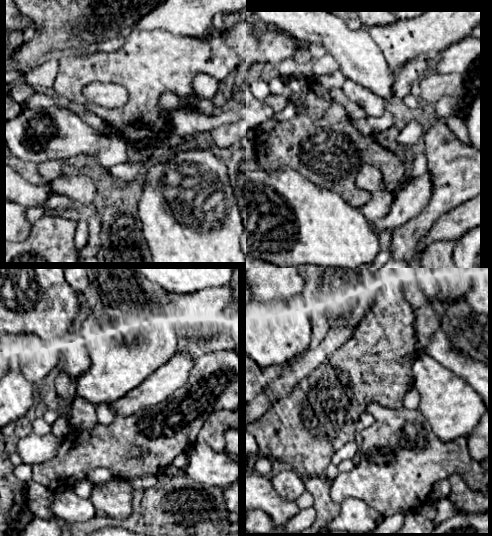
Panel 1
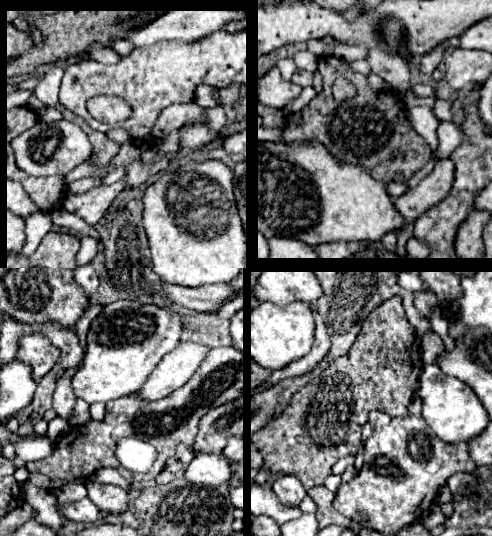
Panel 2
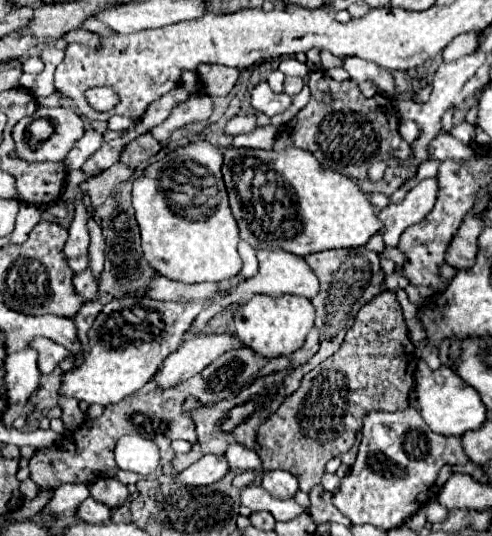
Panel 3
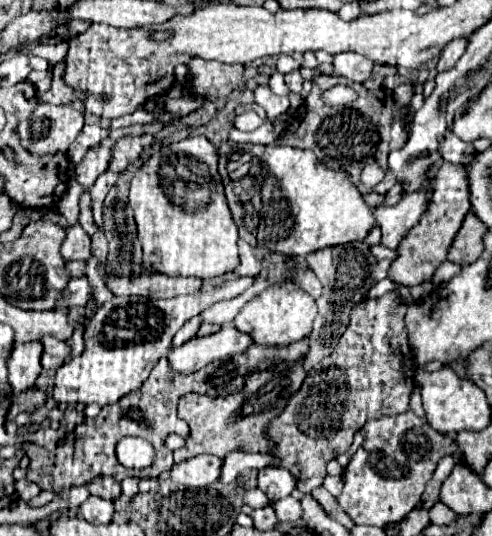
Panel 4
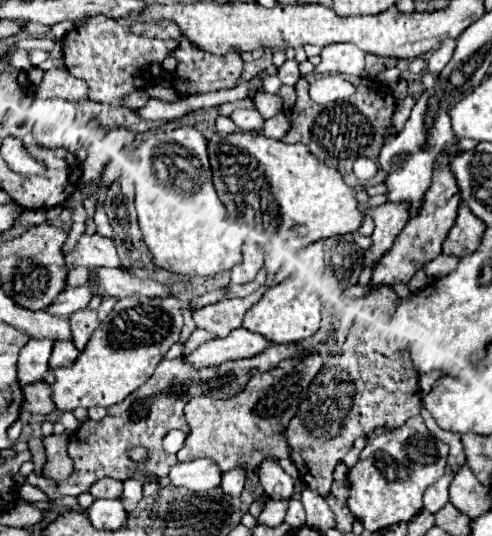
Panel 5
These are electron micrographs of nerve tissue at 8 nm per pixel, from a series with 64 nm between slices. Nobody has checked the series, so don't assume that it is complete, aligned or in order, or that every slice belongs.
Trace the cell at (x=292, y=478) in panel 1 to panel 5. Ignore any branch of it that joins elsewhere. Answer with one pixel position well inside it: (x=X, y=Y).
(x=279, y=486)

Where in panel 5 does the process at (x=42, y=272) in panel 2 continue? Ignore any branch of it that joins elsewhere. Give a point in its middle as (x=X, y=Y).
(x=32, y=271)

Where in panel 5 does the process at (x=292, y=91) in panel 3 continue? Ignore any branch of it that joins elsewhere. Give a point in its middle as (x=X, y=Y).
(x=289, y=74)

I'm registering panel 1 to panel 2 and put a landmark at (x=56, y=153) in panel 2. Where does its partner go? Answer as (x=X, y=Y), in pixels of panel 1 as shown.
(x=48, y=137)

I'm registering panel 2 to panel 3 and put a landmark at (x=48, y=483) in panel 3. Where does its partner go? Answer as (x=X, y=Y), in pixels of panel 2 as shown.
(x=45, y=483)

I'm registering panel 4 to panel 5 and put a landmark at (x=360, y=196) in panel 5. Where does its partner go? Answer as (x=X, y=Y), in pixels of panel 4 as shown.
(x=366, y=200)

